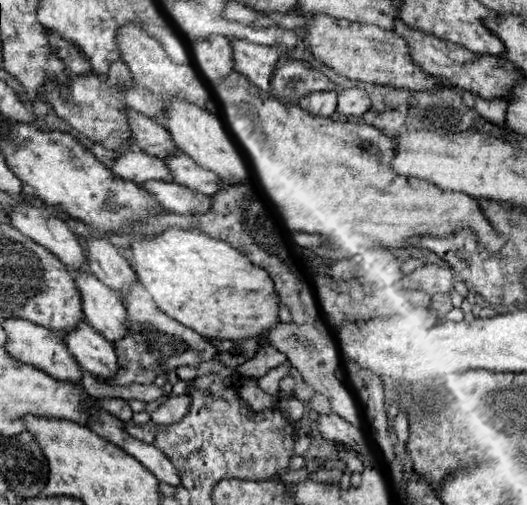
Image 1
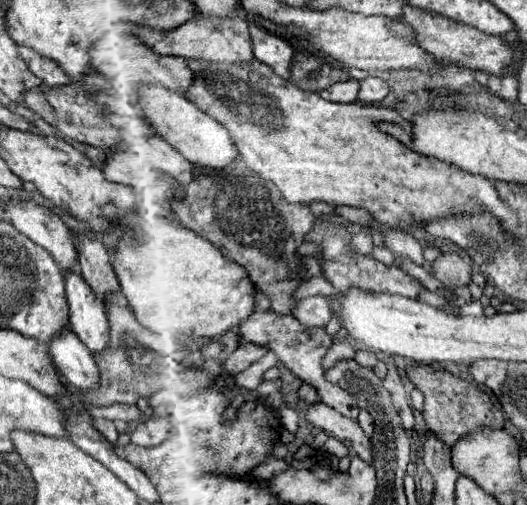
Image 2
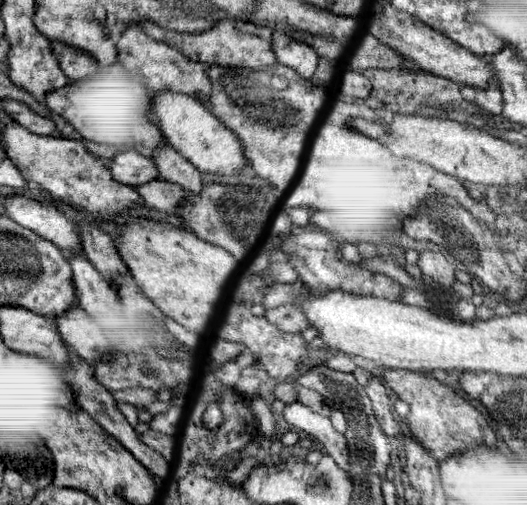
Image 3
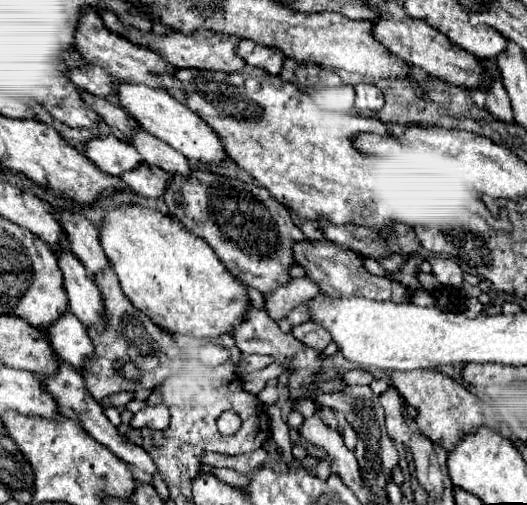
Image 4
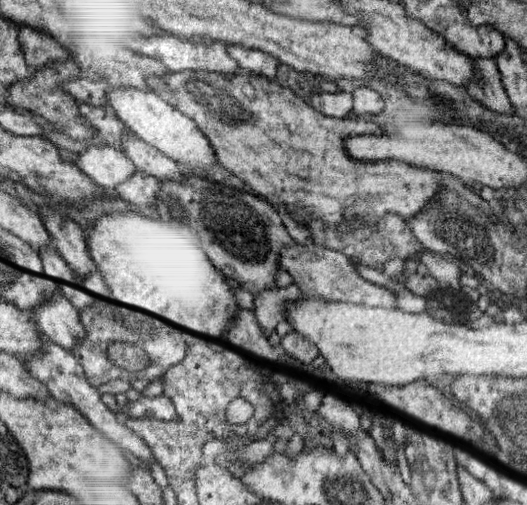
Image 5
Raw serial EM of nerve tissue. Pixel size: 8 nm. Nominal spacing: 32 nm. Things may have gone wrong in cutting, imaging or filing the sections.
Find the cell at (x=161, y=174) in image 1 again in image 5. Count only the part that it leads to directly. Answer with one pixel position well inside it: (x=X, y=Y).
(x=104, y=165)

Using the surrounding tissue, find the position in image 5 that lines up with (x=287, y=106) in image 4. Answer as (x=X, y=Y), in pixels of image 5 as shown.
(x=284, y=114)

